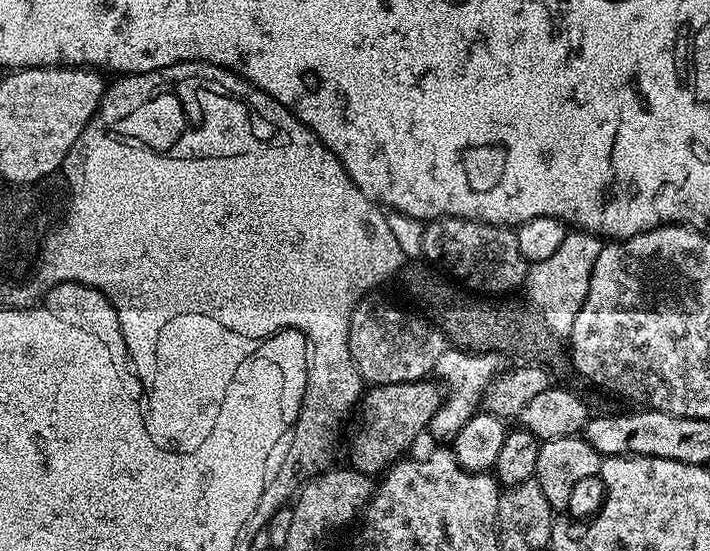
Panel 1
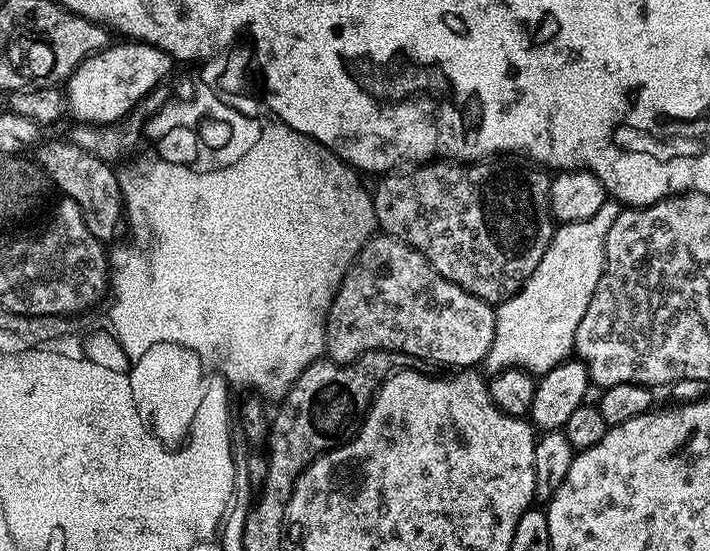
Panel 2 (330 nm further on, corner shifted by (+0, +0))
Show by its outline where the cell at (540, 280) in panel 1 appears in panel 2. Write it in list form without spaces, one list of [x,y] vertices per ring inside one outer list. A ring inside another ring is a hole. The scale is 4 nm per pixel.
[[[608,198],[605,199],[602,210],[598,210],[590,218],[573,224],[560,224],[553,231],[552,241],[546,246],[546,254],[542,254],[542,262],[538,262],[538,270],[530,274],[530,278],[516,295],[495,305],[494,340],[488,355],[482,361],[485,373],[495,374],[507,368],[523,368],[526,372],[543,374],[569,359],[576,343],[578,322],[582,322],[582,314],[586,314],[586,306],[590,306],[590,298],[604,273],[606,234],[610,234],[610,226],[614,226],[621,211],[621,205]]]

